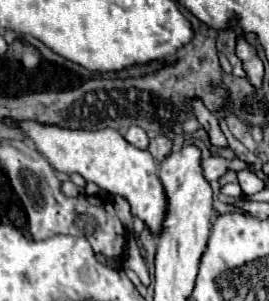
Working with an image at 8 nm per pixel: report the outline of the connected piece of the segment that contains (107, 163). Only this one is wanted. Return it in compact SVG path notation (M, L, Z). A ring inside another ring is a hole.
M23 122L21 130L31 142L35 142L37 150L49 160L49 164L63 174L81 174L85 180L95 182L109 194L119 194L131 204L133 216L141 218L151 234L159 234L165 212L167 212L167 196L165 188L157 176L157 162L147 150L139 150L131 146L117 130L105 128L97 132L89 130L63 130L57 126L39 126L37 122Z

